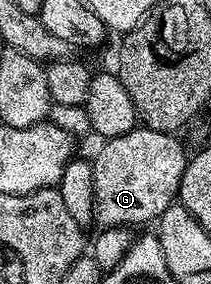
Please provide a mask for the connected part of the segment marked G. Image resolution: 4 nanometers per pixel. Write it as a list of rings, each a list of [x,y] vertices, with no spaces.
[[[136,128],[132,132],[124,132],[124,136],[107,139],[102,146],[92,158],[94,222],[99,227],[135,228],[141,222],[153,223],[169,206],[175,205],[188,161],[188,153],[178,136]]]

